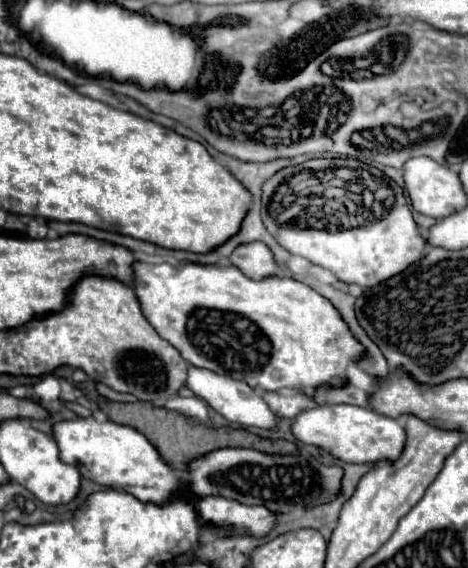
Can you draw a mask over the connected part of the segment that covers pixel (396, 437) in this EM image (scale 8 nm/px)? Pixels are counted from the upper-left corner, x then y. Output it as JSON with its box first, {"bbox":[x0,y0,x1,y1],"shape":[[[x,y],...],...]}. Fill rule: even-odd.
{"bbox":[292,404,404,464],"shape":[[[324,404],[310,410],[302,410],[292,420],[292,434],[304,444],[314,444],[342,462],[354,464],[376,464],[380,460],[392,460],[400,456],[404,448],[404,428],[394,418],[376,414],[366,406],[352,404]]]}

